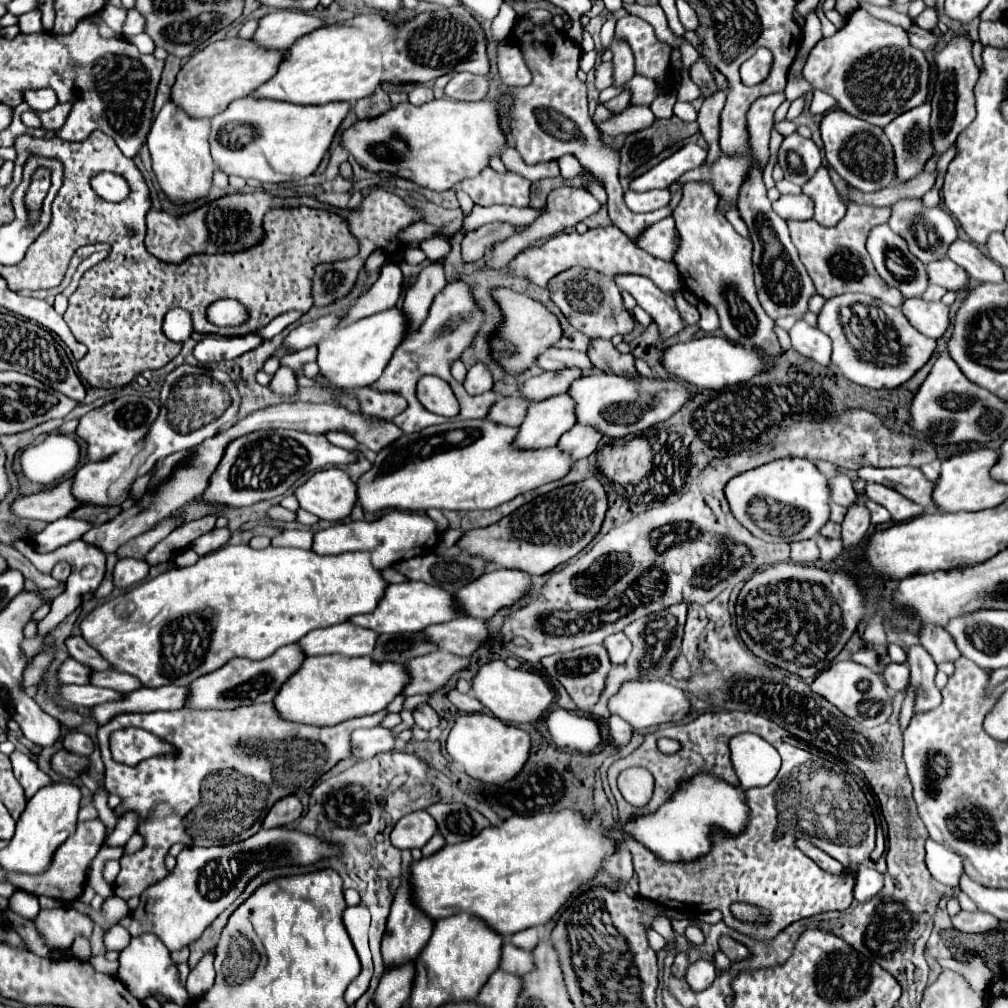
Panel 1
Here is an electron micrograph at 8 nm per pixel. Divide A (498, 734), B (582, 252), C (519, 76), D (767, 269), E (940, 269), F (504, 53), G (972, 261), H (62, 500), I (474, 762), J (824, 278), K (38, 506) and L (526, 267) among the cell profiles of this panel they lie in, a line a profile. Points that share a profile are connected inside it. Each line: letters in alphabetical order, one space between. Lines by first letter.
A I
B L
C F
D
E
G
H K
J

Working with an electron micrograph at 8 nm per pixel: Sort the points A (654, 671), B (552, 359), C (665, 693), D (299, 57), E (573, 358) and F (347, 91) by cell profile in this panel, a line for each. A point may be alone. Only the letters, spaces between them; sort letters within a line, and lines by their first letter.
A
B E
C
D F

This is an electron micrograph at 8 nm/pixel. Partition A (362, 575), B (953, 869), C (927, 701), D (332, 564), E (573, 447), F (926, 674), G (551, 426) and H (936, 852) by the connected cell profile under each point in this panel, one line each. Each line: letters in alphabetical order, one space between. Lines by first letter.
A D
B H
C F
E
G

